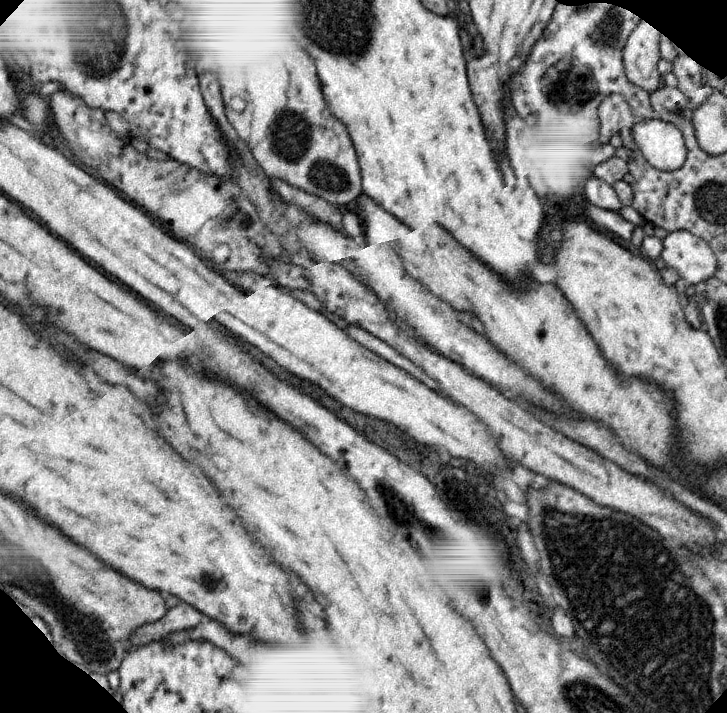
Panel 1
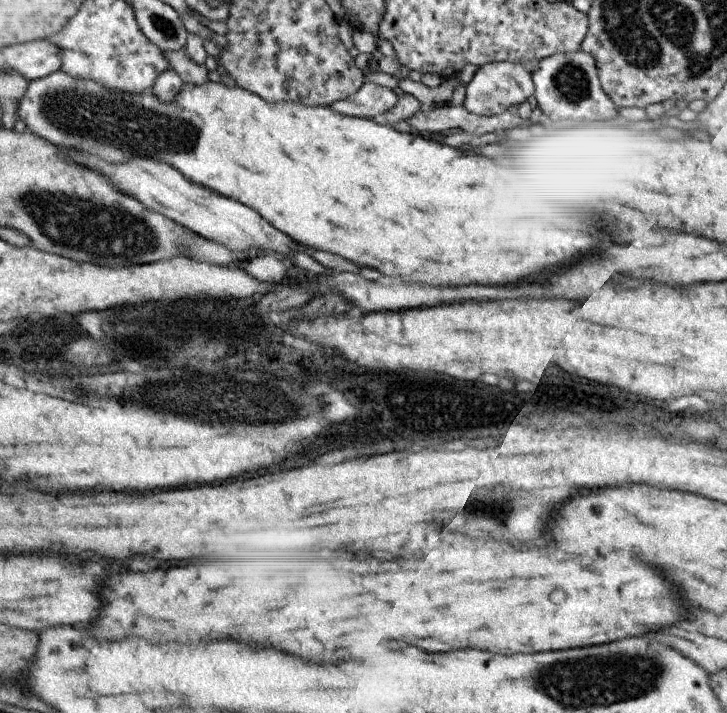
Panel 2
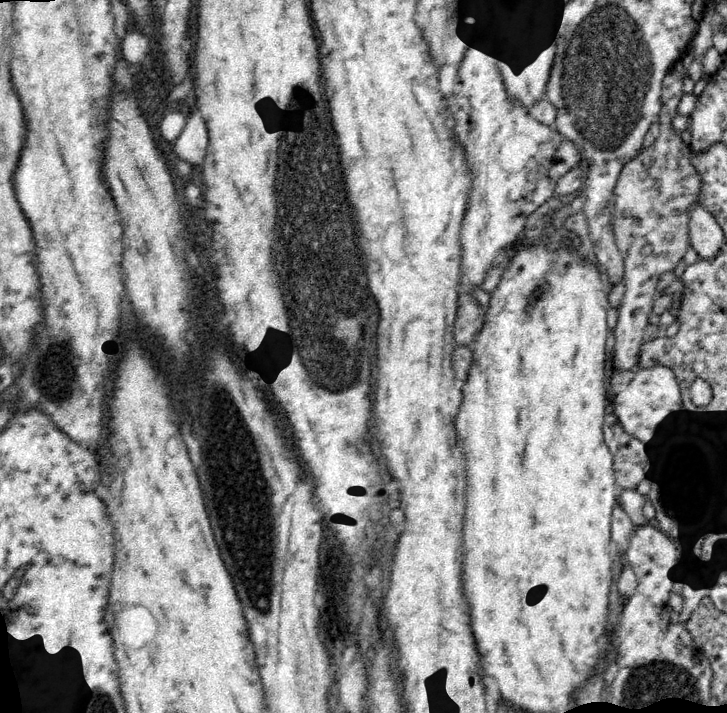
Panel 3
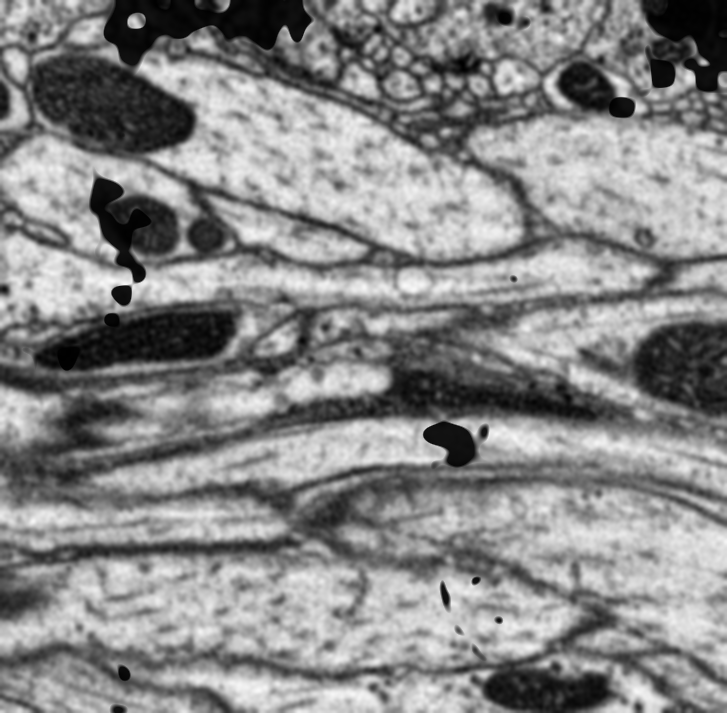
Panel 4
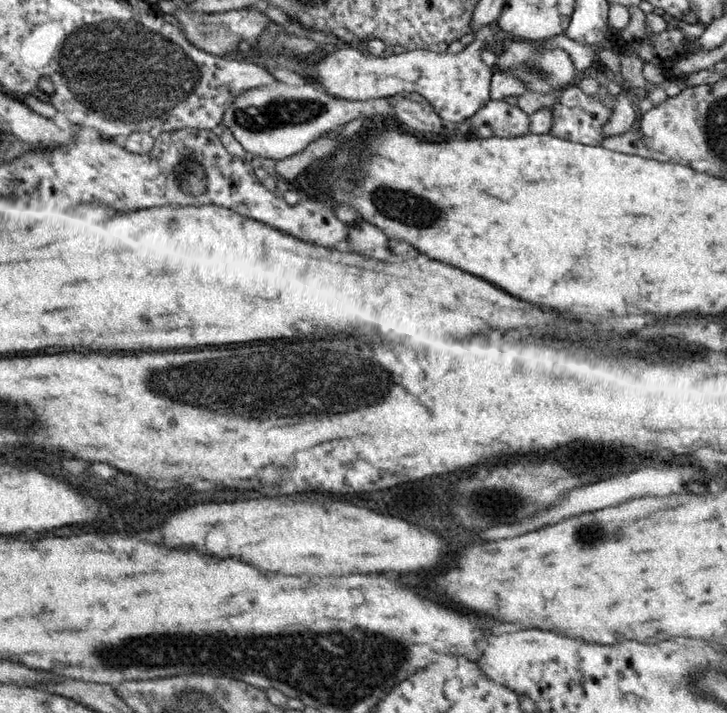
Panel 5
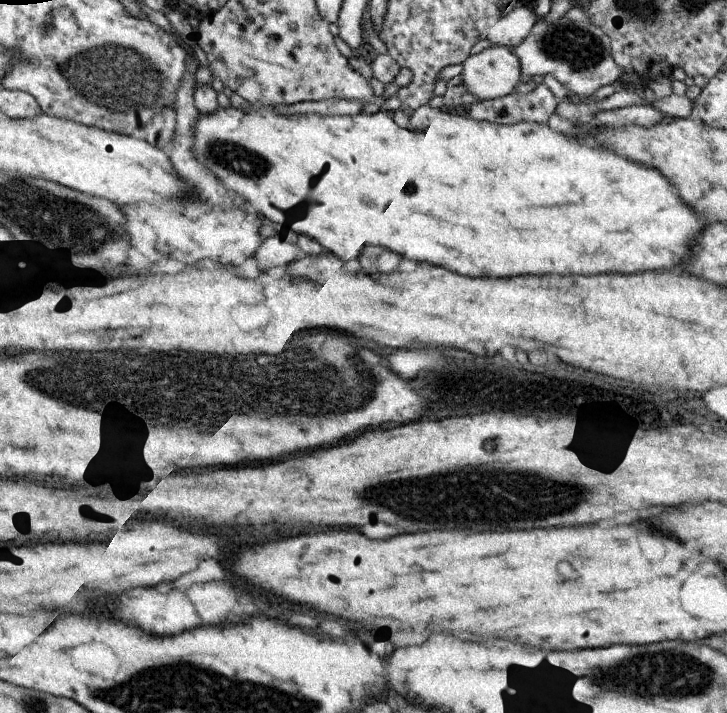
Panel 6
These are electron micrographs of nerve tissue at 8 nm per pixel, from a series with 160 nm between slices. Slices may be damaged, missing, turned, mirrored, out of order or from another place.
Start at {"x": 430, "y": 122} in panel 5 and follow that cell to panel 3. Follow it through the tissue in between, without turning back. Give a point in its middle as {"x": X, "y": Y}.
{"x": 655, "y": 191}

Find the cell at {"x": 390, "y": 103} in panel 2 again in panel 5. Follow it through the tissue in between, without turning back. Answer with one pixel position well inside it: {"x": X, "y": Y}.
{"x": 36, "y": 4}

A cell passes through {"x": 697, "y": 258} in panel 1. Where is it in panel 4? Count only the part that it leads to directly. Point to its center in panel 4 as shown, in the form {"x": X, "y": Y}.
{"x": 511, "y": 77}

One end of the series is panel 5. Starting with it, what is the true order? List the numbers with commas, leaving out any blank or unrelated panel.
5, 3, 6, 2, 4, 1

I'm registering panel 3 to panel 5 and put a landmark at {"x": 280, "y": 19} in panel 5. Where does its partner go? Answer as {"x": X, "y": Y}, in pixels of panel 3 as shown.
{"x": 681, "y": 220}

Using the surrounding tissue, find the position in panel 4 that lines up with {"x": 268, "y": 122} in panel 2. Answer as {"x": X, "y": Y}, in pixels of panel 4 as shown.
{"x": 275, "y": 111}

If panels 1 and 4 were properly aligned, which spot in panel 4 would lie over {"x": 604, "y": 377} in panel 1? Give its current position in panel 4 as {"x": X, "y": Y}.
{"x": 550, "y": 220}

